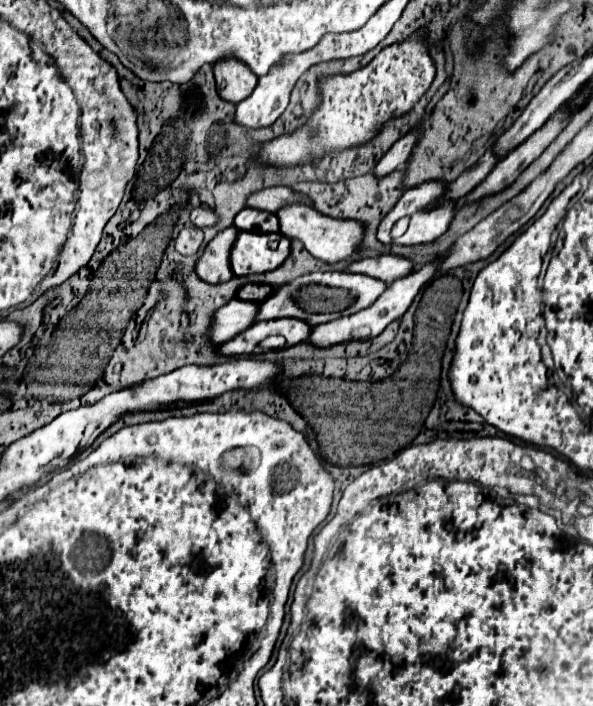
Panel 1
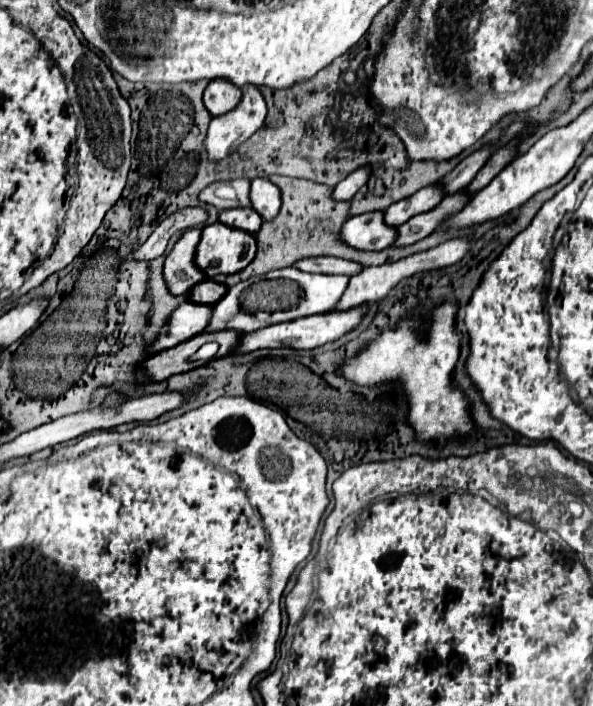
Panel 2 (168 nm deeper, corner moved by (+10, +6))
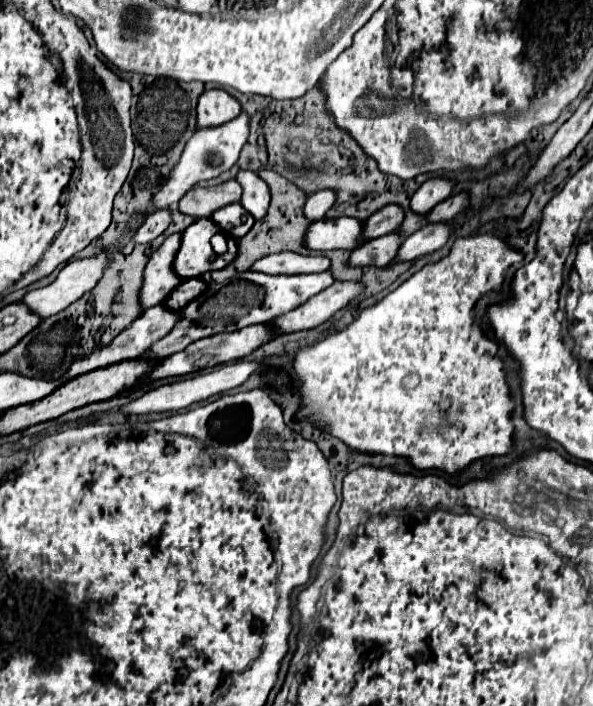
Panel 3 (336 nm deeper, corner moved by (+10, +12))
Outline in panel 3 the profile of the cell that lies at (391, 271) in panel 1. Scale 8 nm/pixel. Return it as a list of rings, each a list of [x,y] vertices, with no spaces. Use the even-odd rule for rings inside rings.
[[[282,252],[274,256],[266,256],[254,264],[252,270],[270,272],[270,274],[310,274],[324,272],[330,268],[330,258],[326,256],[302,256],[296,252]]]

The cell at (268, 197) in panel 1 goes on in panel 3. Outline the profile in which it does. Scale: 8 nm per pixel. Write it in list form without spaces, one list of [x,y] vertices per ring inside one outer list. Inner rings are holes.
[[[228,180],[222,186],[194,186],[190,192],[184,194],[184,198],[178,202],[180,212],[190,214],[194,218],[204,218],[204,216],[212,216],[212,212],[216,212],[218,208],[232,204],[232,202],[240,202],[242,196],[242,188],[236,180]]]

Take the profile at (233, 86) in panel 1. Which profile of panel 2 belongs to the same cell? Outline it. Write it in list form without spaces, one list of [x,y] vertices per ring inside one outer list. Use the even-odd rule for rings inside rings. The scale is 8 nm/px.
[[[212,80],[204,92],[204,106],[212,118],[234,110],[240,100],[242,100],[242,90],[226,80]]]

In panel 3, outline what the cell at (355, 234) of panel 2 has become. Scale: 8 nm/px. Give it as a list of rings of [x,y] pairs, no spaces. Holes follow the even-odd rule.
[[[342,216],[342,218],[324,218],[316,220],[306,236],[306,246],[312,250],[356,250],[364,244],[364,220]]]

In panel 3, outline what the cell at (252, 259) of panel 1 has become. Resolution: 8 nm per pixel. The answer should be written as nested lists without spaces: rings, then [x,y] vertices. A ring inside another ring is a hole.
[[[198,218],[192,226],[188,226],[182,234],[182,244],[174,260],[174,270],[180,278],[198,278],[204,272],[226,268],[238,254],[238,240],[226,236],[228,252],[216,254],[210,246],[210,238],[220,232],[220,226],[210,218]]]

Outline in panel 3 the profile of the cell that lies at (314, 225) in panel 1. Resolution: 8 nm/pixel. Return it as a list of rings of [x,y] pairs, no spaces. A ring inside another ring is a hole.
[[[238,172],[236,180],[242,186],[242,198],[240,204],[256,218],[260,220],[262,216],[266,216],[268,212],[268,204],[270,204],[270,188],[268,184],[256,174],[256,172]]]

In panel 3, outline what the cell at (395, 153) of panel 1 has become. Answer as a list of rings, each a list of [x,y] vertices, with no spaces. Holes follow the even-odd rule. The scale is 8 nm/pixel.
[[[326,188],[326,190],[318,190],[314,194],[310,194],[310,198],[306,200],[306,216],[310,216],[310,220],[322,220],[326,216],[326,212],[334,206],[336,202],[336,192]]]

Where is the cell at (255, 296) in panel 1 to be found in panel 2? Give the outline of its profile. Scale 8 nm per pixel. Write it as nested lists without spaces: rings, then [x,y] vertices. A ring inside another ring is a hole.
[[[202,280],[188,294],[190,294],[190,298],[188,298],[190,302],[214,304],[214,302],[218,302],[218,298],[222,298],[222,294],[226,294],[226,286],[214,282],[214,280]]]

